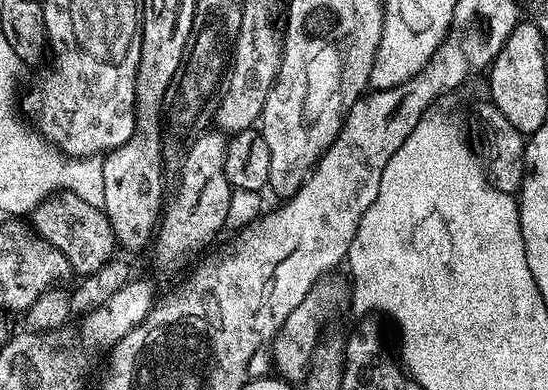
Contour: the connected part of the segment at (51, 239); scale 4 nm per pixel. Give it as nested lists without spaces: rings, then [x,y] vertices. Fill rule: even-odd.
[[[61,191],[49,195],[29,214],[29,222],[36,234],[44,238],[57,252],[67,258],[72,271],[79,276],[93,276],[111,261],[116,249],[115,233],[107,219],[107,213],[92,204],[87,204],[71,191]]]

